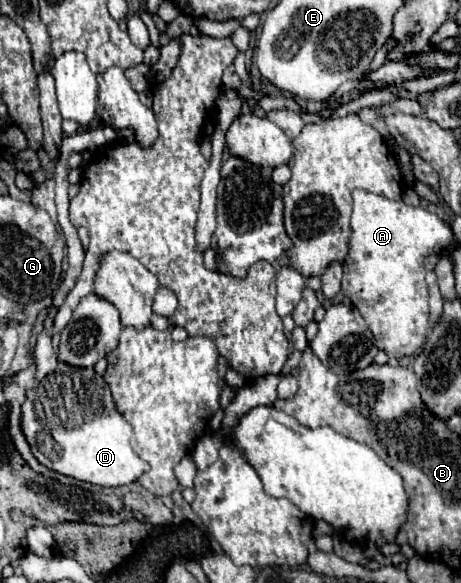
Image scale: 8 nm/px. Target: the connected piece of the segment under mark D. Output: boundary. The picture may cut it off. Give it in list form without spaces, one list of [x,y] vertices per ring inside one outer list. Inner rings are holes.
[[[102,124],[94,130],[88,130],[84,134],[74,134],[62,140],[62,154],[60,162],[56,164],[54,180],[56,180],[56,208],[58,208],[58,224],[62,226],[62,232],[66,236],[68,244],[68,264],[70,268],[66,270],[64,282],[58,288],[58,292],[52,298],[50,310],[44,318],[44,328],[38,334],[36,348],[34,348],[34,360],[36,360],[36,386],[26,394],[26,402],[22,406],[22,430],[32,446],[34,456],[46,464],[48,468],[92,484],[100,486],[124,486],[132,484],[148,472],[148,462],[144,462],[130,446],[130,436],[132,436],[132,426],[124,420],[124,416],[118,412],[108,382],[94,372],[94,368],[74,368],[64,362],[58,362],[58,356],[50,344],[50,332],[54,324],[54,316],[58,308],[64,304],[64,298],[68,292],[74,288],[76,280],[80,278],[82,262],[84,262],[84,250],[80,244],[80,238],[76,234],[76,228],[68,220],[68,172],[66,172],[66,158],[72,152],[78,150],[96,150],[106,144],[110,144],[116,138],[116,132]],[[90,402],[90,412],[82,410]]]

